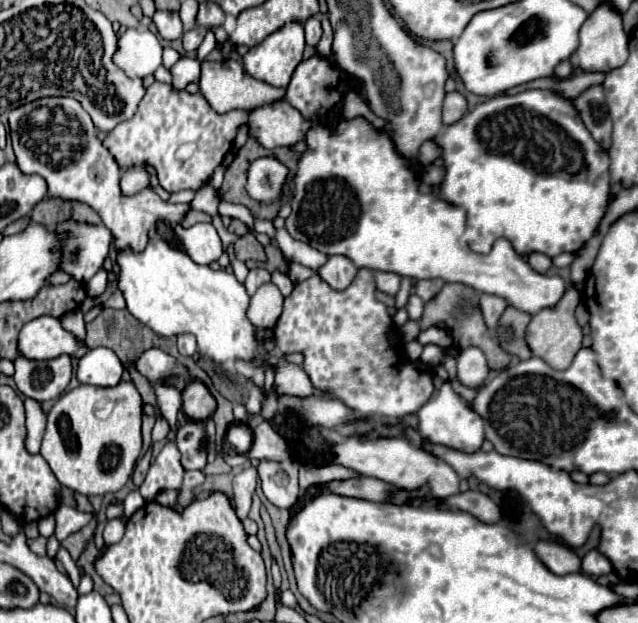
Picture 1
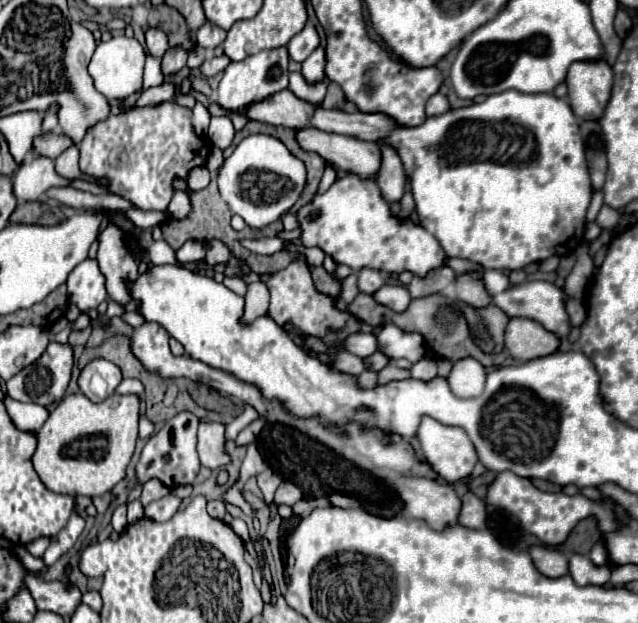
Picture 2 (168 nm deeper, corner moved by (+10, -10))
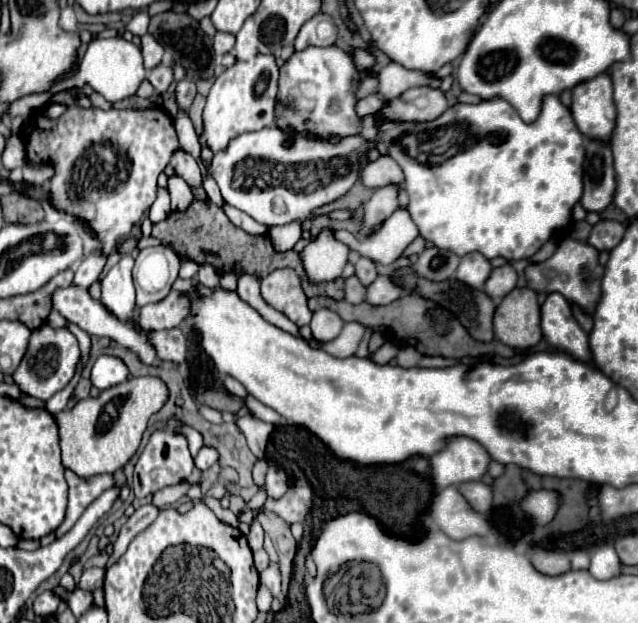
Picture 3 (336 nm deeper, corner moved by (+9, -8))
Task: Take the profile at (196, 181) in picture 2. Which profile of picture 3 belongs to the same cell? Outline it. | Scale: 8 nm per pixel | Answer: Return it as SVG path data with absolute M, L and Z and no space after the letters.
M209 175L209 177L203 177L203 187L205 187L209 199L211 199L217 207L223 207L223 205L225 205L225 199L223 199L223 195L219 193L219 187L217 187L217 183L213 181L211 175Z

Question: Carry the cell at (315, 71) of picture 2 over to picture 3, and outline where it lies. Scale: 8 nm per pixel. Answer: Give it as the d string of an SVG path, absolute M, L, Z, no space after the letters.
M307 47L295 51L279 67L279 93L275 101L275 127L287 135L285 147L293 145L301 133L315 135L317 141L329 137L353 135L359 127L355 105L359 101L357 87L361 73L353 63L353 57L343 49L331 47Z

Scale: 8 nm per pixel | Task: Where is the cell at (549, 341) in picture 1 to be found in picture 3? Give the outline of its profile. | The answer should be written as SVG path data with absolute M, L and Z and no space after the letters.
M515 287L495 309L495 337L515 349L527 349L541 341L539 297L529 287Z

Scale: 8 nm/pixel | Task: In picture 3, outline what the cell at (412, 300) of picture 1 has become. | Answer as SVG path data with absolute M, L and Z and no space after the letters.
M379 275L369 287L367 287L367 303L371 305L389 305L395 299L401 297L401 289L397 285L391 285L391 279L385 275Z

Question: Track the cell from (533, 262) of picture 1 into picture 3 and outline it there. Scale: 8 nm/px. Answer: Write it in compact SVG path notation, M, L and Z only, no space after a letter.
M507 263L507 265L501 265L501 267L495 267L489 275L489 279L485 281L485 293L491 297L491 299L501 299L505 297L511 289L515 289L517 285L517 273L515 269Z

